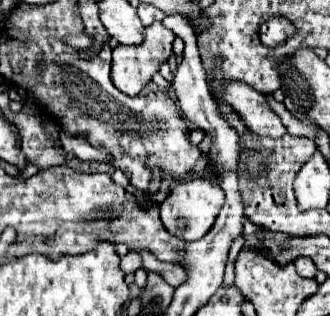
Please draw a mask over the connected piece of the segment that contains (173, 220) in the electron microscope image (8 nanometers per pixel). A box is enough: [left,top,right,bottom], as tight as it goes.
[160,179,224,241]

